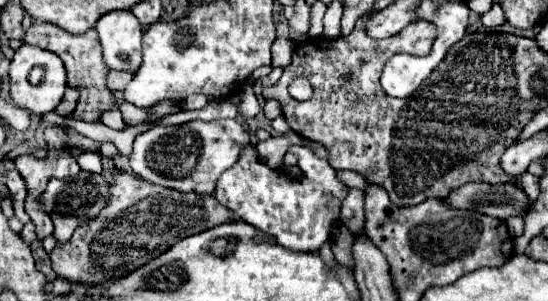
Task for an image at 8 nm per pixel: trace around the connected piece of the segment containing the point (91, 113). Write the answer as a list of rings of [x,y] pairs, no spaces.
[[[34,22],[28,32],[24,34],[24,42],[46,48],[54,54],[58,54],[66,66],[66,74],[68,74],[68,86],[80,92],[76,110],[72,112],[74,120],[84,120],[84,122],[100,122],[100,116],[106,110],[114,110],[118,108],[118,102],[114,98],[114,92],[106,86],[106,76],[108,76],[108,66],[102,58],[102,48],[100,48],[100,40],[98,40],[98,32],[94,28],[90,28],[88,32],[76,36],[70,34],[58,26],[52,24],[38,24]]]

